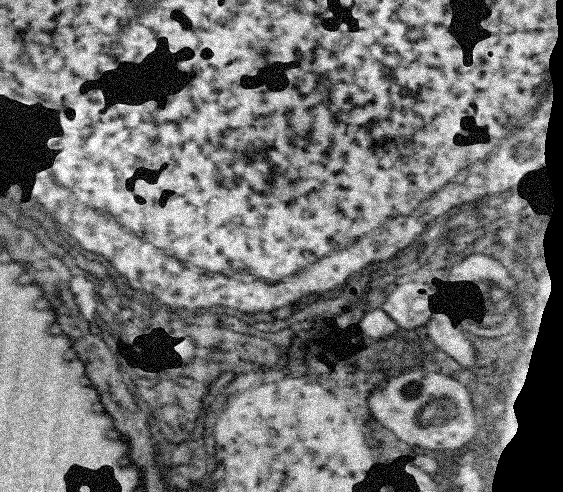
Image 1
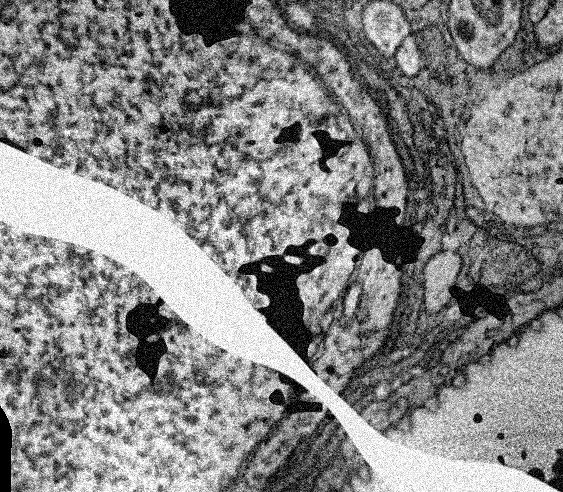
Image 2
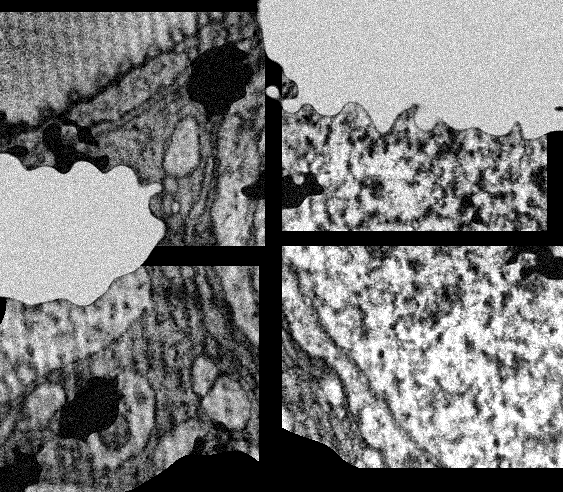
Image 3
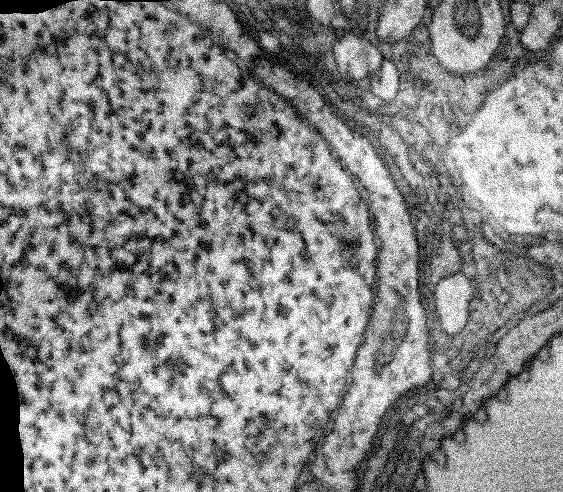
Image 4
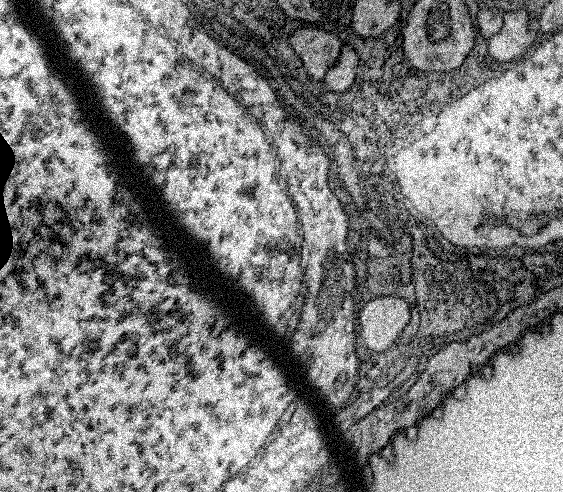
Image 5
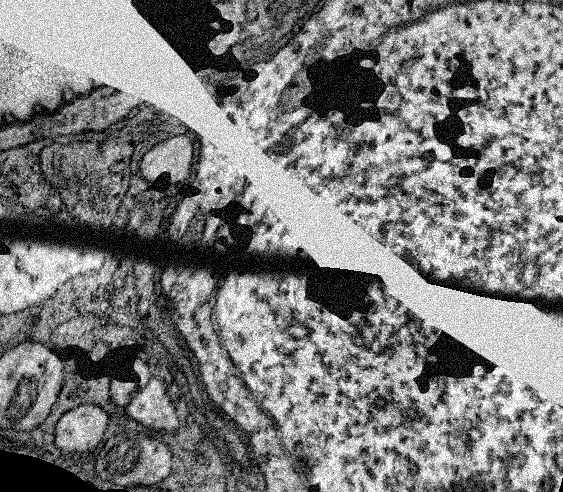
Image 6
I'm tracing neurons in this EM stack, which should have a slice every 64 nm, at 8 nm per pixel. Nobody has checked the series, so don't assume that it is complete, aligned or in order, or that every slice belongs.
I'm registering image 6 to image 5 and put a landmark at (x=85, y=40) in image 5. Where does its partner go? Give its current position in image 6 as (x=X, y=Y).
(x=360, y=471)

